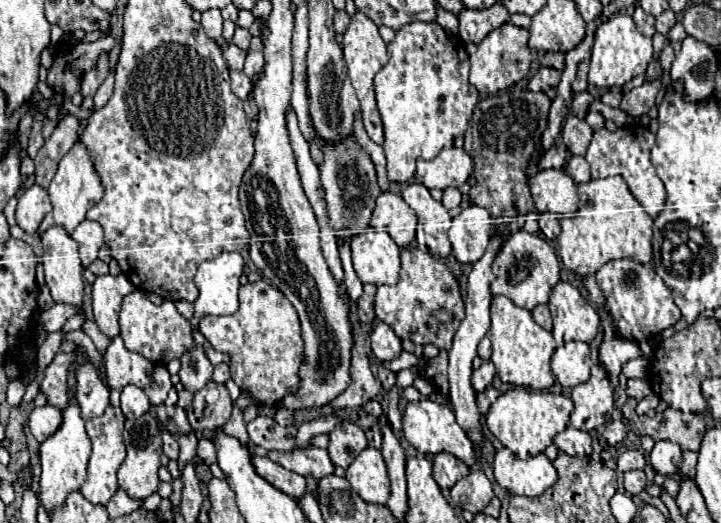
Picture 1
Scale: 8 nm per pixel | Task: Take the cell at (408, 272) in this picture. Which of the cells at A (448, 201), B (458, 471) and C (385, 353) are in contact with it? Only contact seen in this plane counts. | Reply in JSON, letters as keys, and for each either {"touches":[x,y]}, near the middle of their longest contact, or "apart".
{"A":"apart","B":"apart","C":{"touches":[390,327]}}

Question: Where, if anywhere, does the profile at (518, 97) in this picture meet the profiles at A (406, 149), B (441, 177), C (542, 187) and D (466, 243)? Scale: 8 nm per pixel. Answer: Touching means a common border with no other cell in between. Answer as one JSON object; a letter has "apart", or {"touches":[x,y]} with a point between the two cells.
{"A":{"touches":[473,111]},"B":{"touches":[473,161]},"C":{"touches":[529,189]},"D":{"touches":[483,207]}}

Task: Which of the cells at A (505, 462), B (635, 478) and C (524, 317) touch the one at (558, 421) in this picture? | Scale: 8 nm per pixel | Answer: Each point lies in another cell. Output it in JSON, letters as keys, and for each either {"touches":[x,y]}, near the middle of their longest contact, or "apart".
{"A":{"touches":[517,455]},"B":"apart","C":{"touches":[532,389]}}

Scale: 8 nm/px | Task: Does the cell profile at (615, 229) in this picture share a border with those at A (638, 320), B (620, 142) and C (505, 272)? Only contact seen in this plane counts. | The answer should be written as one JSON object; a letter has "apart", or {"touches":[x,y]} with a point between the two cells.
{"A":{"touches":[624,258]},"B":{"touches":[629,190]},"C":{"touches":[556,252]}}

